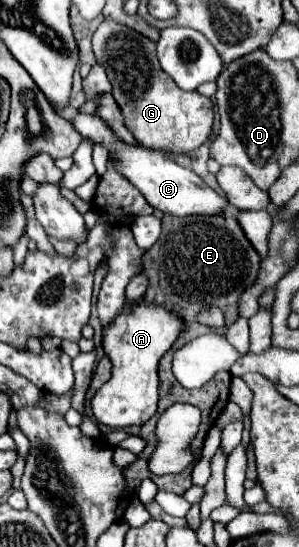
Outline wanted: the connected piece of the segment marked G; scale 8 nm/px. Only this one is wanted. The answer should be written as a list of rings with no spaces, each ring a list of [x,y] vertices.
[[[105,17],[93,35],[93,53],[107,71],[113,85],[113,97],[121,105],[127,129],[143,147],[165,149],[169,153],[191,153],[203,145],[213,127],[213,103],[197,91],[183,91],[159,67],[155,43],[141,33]]]

